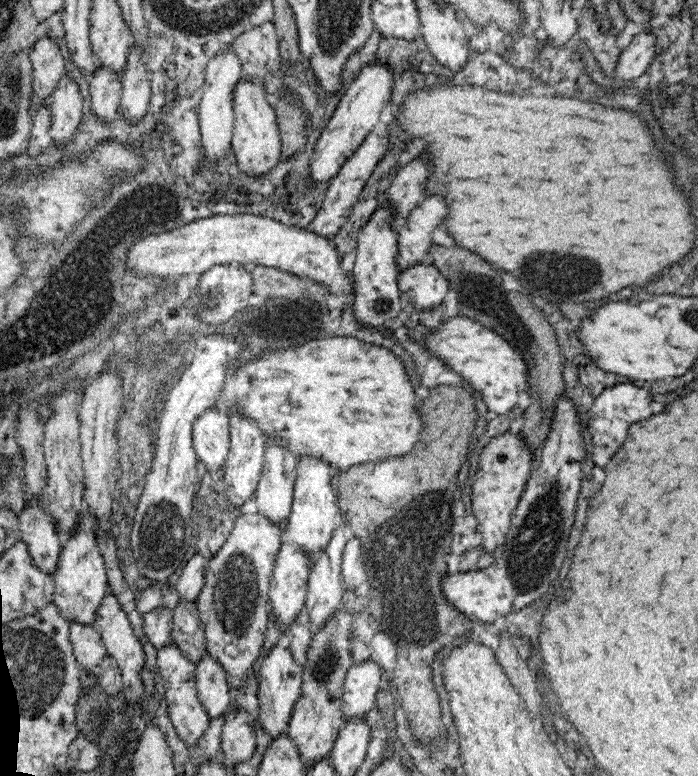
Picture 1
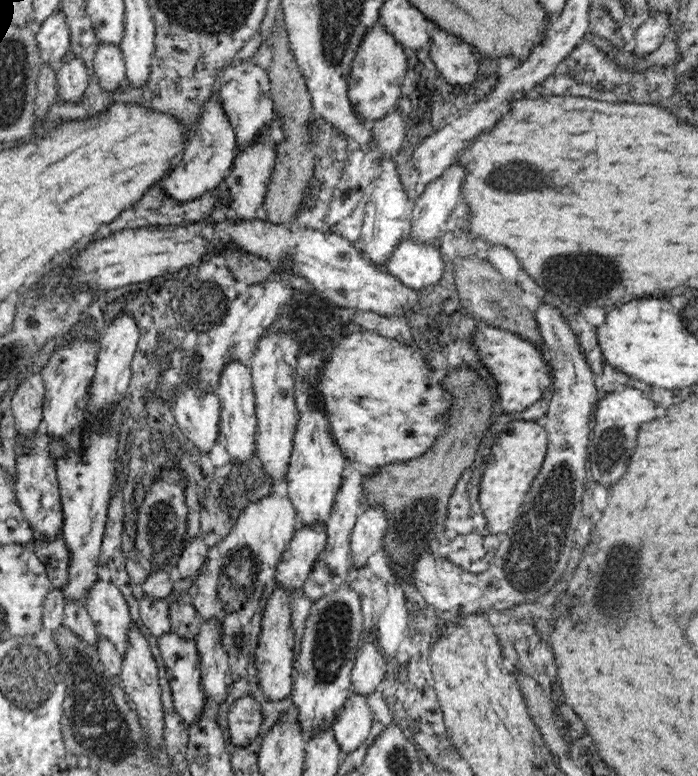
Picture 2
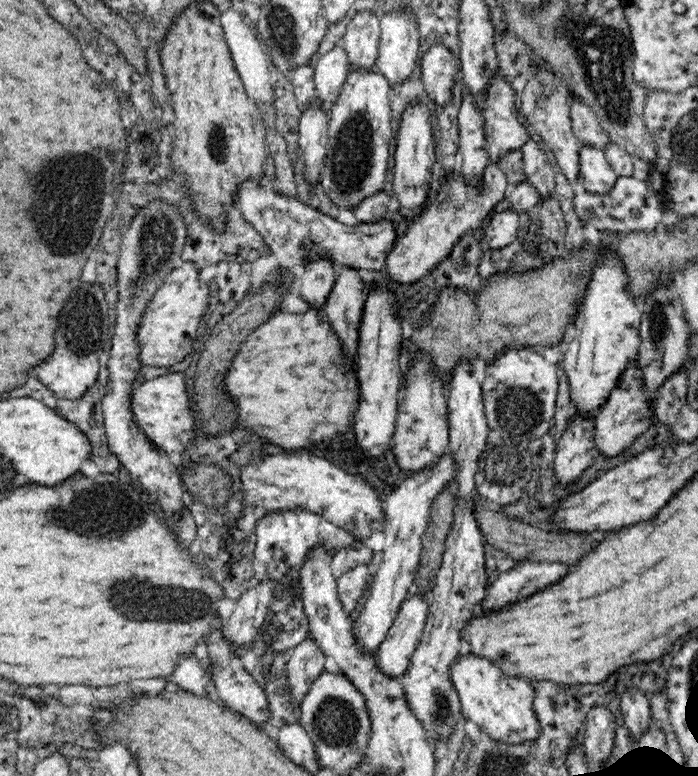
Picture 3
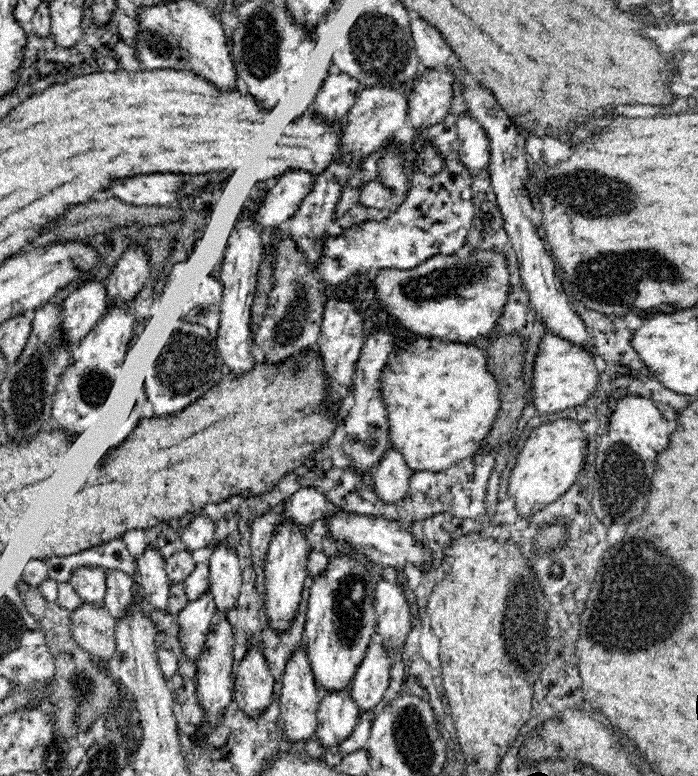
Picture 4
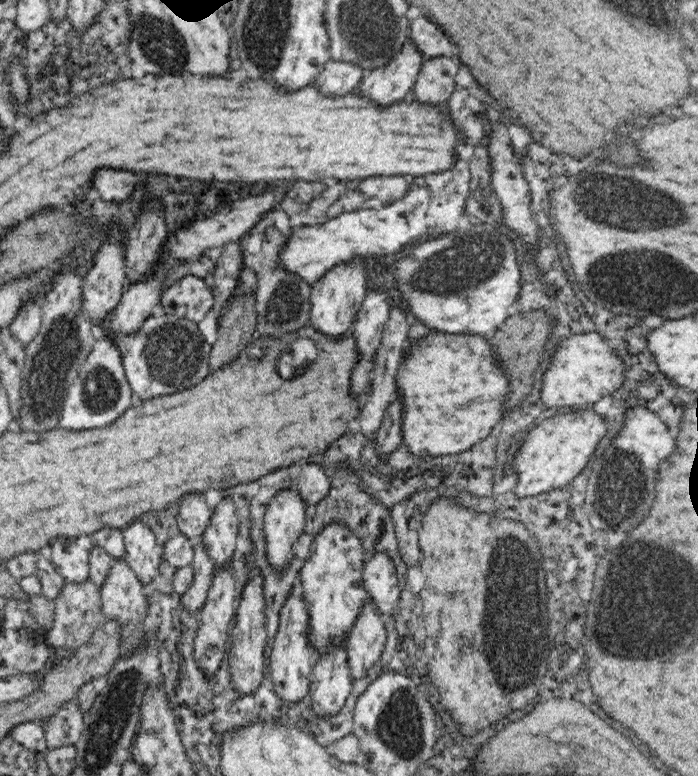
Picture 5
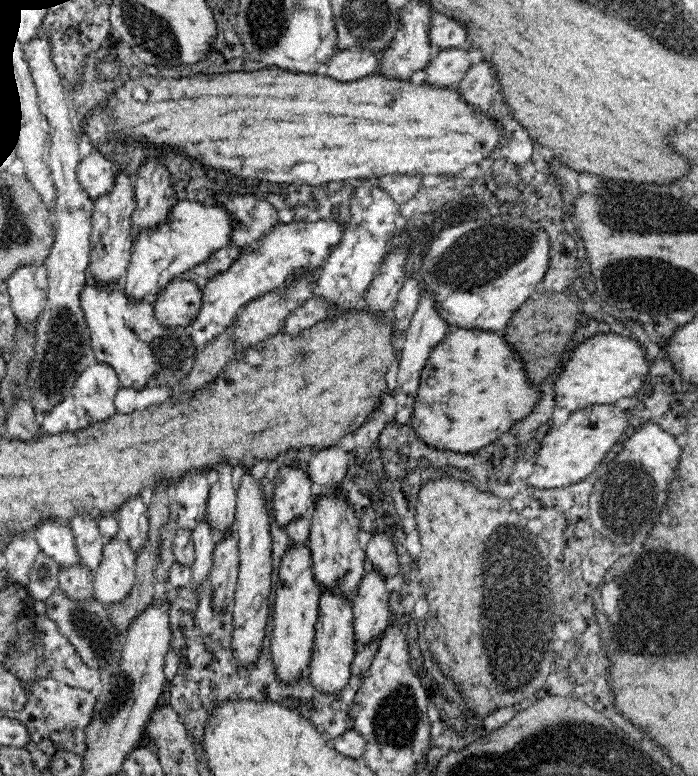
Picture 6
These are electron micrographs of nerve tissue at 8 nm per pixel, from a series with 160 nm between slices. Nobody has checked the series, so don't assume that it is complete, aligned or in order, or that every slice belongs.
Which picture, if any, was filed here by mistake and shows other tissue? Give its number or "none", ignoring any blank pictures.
none

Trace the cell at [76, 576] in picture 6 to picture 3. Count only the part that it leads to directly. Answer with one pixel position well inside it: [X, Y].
[587, 129]

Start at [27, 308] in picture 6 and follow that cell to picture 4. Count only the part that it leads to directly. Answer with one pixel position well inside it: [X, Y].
[11, 337]

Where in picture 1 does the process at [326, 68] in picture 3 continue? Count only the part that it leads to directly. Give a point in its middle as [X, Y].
[349, 753]

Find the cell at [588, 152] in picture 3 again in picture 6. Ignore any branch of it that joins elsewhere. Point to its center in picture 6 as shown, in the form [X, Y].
[55, 537]

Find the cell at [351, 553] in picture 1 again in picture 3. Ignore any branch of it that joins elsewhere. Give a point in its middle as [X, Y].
[317, 280]

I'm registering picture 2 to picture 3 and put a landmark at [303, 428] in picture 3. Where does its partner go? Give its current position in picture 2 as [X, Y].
[397, 350]

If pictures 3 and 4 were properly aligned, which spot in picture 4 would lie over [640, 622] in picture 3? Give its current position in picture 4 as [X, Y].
[55, 133]

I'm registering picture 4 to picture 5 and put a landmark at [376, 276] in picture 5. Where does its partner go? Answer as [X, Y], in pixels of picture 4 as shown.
[388, 285]

